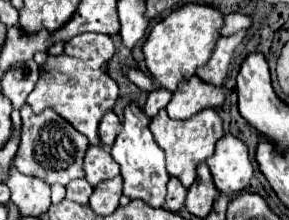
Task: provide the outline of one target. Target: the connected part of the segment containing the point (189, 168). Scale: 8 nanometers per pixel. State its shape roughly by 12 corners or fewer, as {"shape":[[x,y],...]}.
{"shape":[[166,109],[150,131],[166,151],[168,173],[184,187],[224,135],[216,109],[186,121]]}

